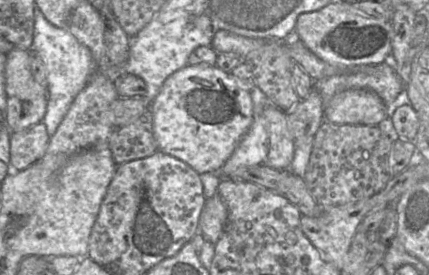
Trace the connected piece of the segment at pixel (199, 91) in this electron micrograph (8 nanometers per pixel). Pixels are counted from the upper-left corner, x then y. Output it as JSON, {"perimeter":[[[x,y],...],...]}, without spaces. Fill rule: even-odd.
{"perimeter":[[[206,63],[187,64],[171,74],[152,101],[150,110],[153,116],[153,133],[158,150],[185,162],[200,175],[219,173],[253,122],[251,92],[243,88],[231,73],[224,72],[217,65]],[[194,78],[208,81],[211,87],[204,87],[194,82]]]}

